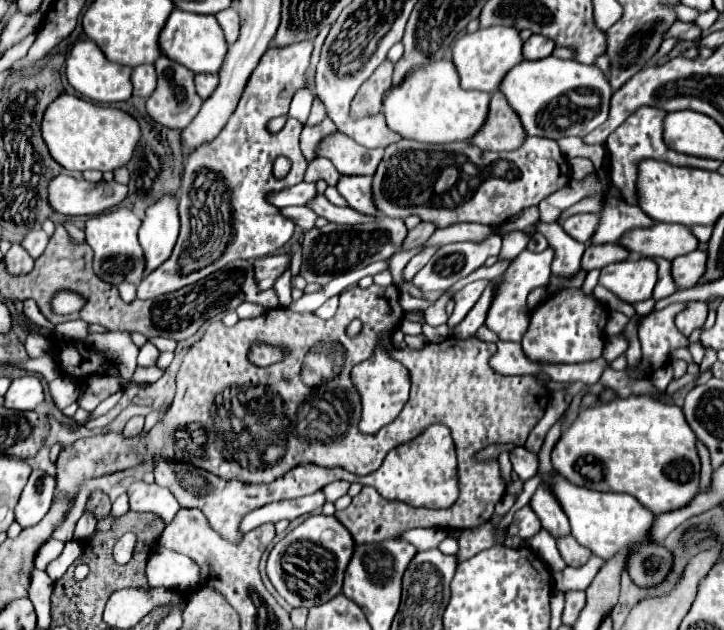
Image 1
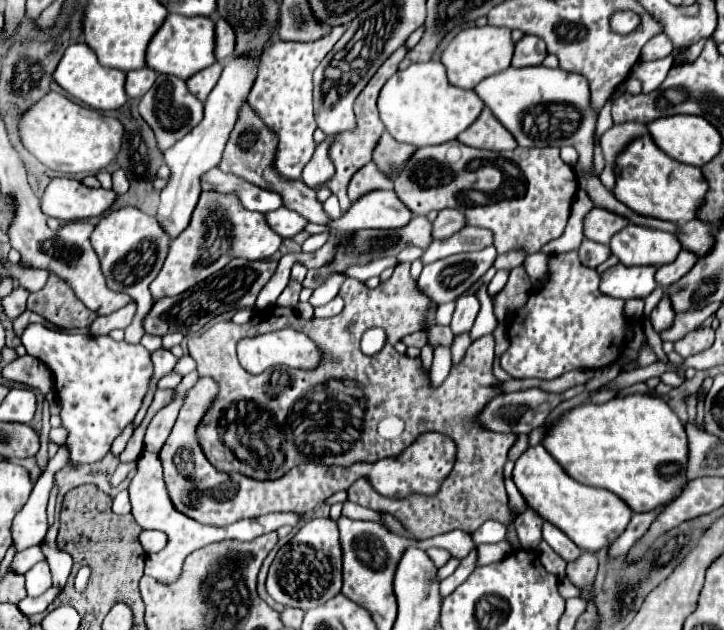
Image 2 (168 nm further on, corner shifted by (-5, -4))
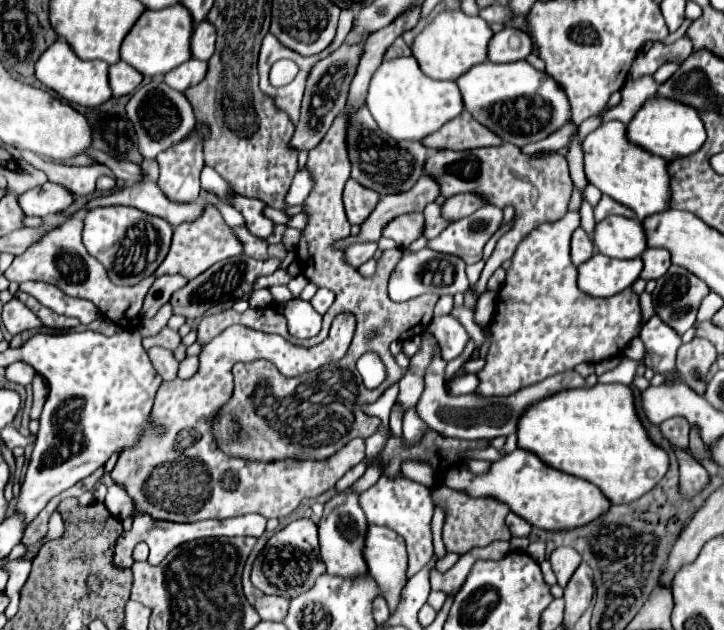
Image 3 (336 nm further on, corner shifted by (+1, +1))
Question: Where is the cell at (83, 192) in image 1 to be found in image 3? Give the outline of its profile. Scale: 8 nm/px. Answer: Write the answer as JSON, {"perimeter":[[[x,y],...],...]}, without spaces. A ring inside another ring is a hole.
{"perimeter":[[[46,182],[18,196],[18,204],[24,216],[38,216],[38,218],[46,218],[48,214],[62,212],[72,202],[74,202],[74,196],[66,188],[52,182]]]}

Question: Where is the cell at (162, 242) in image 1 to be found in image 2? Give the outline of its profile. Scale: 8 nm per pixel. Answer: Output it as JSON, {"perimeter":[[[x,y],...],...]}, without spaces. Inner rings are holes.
{"perimeter":[[[256,53],[232,55],[224,63],[220,81],[216,83],[216,87],[212,89],[212,93],[208,95],[208,99],[204,103],[204,119],[200,121],[200,125],[196,125],[176,145],[172,145],[170,149],[164,151],[164,159],[166,159],[166,165],[172,169],[172,175],[170,175],[168,185],[160,193],[160,207],[158,207],[156,217],[158,217],[164,233],[168,233],[170,241],[174,241],[190,223],[190,215],[200,197],[200,177],[208,169],[216,167],[222,159],[222,151],[230,137],[232,125],[236,125],[236,117],[240,117],[240,109],[246,103],[248,93],[256,81],[260,57],[262,57],[262,53],[260,55],[256,55]]]}

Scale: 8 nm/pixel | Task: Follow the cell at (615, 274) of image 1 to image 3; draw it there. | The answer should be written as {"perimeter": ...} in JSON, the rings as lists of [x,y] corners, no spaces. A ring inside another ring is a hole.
{"perimeter":[[[596,252],[590,260],[578,266],[578,288],[590,296],[608,298],[632,286],[640,272],[642,272],[640,258],[614,260]]]}

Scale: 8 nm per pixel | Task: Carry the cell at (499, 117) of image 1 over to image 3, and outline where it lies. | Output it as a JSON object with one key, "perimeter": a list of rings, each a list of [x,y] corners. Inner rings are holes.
{"perimeter":[[[462,112],[450,124],[442,126],[438,132],[432,132],[422,140],[426,148],[450,148],[450,150],[462,150],[462,148],[480,148],[490,144],[502,144],[502,140],[490,132],[486,126],[472,120],[468,112]]]}

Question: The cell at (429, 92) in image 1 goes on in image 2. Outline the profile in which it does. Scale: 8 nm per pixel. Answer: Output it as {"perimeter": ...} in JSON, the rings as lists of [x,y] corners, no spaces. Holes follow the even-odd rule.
{"perimeter":[[[432,59],[428,63],[412,63],[408,69],[398,71],[392,79],[388,79],[380,91],[378,109],[380,119],[396,141],[424,147],[456,139],[480,117],[484,103],[474,91],[452,85],[446,77],[442,61]]]}

